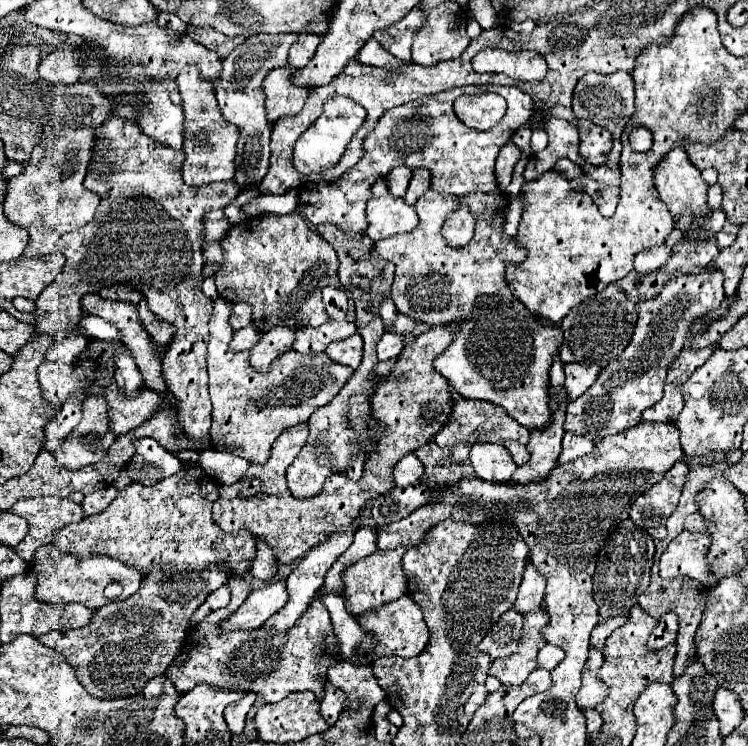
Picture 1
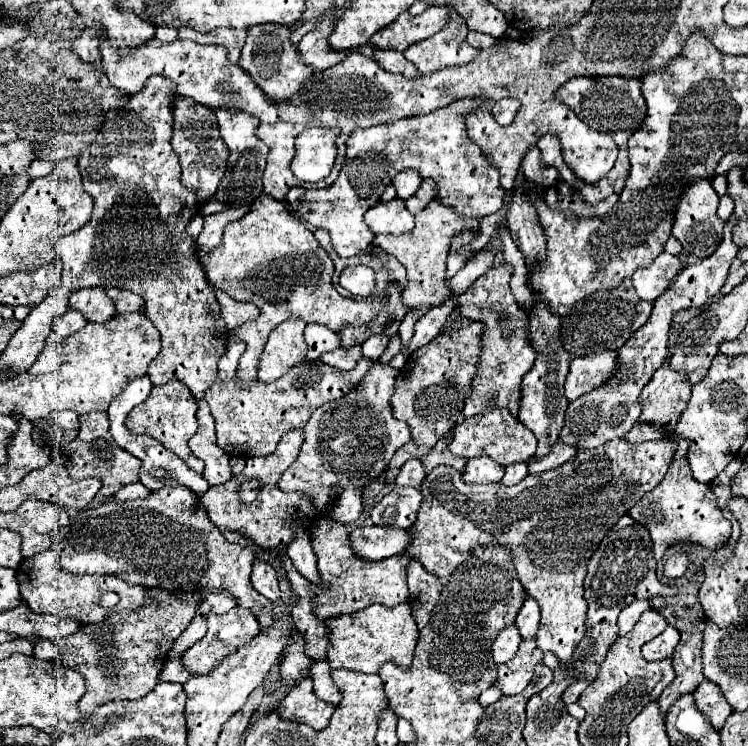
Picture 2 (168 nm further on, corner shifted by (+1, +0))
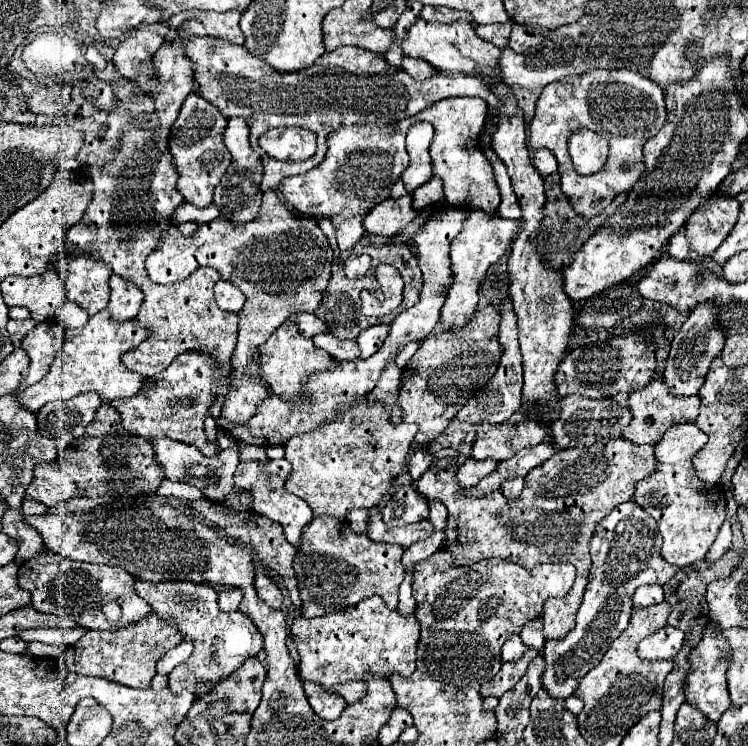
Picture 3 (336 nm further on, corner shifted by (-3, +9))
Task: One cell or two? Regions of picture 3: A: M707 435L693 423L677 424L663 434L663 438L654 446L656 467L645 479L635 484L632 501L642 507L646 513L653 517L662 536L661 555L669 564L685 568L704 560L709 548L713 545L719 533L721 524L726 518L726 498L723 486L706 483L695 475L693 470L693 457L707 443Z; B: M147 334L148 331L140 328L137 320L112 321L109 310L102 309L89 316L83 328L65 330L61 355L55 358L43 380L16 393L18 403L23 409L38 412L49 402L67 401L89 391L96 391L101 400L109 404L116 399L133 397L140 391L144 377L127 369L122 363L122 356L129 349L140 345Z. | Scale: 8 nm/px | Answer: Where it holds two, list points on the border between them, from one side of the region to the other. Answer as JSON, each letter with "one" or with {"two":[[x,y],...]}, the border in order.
{"A":"one","B":"one"}

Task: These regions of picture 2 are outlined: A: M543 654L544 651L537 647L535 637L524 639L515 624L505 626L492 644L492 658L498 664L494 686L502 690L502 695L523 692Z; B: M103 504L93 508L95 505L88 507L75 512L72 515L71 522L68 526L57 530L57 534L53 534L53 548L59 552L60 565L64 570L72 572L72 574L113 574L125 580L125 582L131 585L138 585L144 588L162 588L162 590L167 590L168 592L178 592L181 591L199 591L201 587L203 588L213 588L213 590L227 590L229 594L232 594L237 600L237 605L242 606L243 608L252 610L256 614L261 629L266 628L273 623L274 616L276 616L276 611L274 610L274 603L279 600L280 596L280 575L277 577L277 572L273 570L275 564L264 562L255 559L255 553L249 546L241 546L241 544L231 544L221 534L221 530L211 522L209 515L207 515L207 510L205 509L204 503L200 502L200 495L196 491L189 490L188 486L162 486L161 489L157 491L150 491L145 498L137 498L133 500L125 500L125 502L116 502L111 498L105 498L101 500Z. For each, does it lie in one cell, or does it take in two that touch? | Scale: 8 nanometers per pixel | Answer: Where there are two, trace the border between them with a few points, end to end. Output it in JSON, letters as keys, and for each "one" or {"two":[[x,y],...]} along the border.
{"A":{"two":[[523,638],[514,655],[507,661],[498,664]]},"B":{"two":[[255,559],[251,564],[250,582],[273,603]]}}

